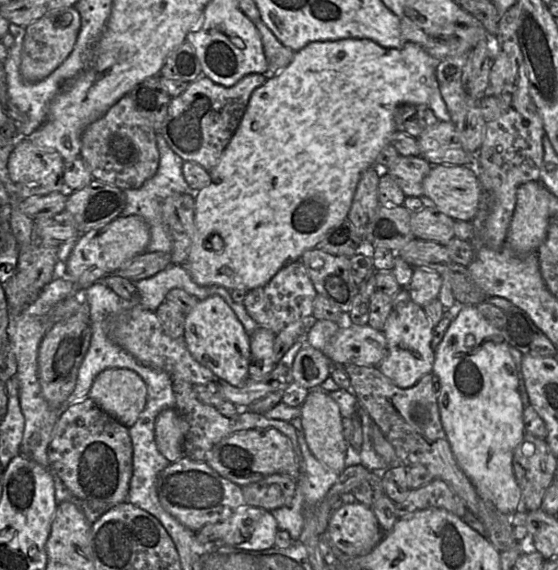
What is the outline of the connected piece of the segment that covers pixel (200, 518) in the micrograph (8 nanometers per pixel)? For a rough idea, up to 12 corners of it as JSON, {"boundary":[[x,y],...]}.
{"boundary":[[183,456],[157,480],[161,506],[197,532],[247,506],[239,485]]}

